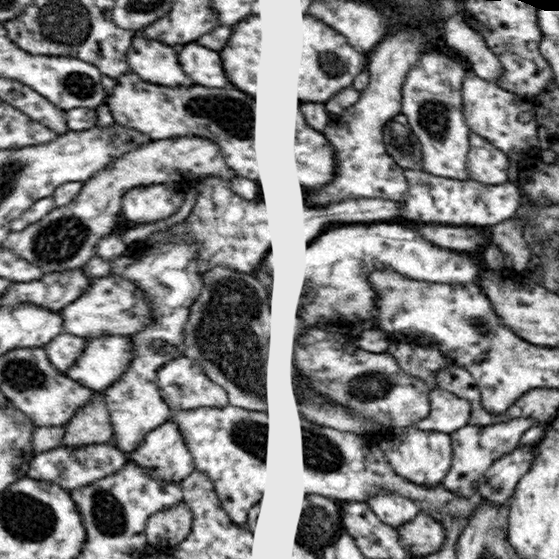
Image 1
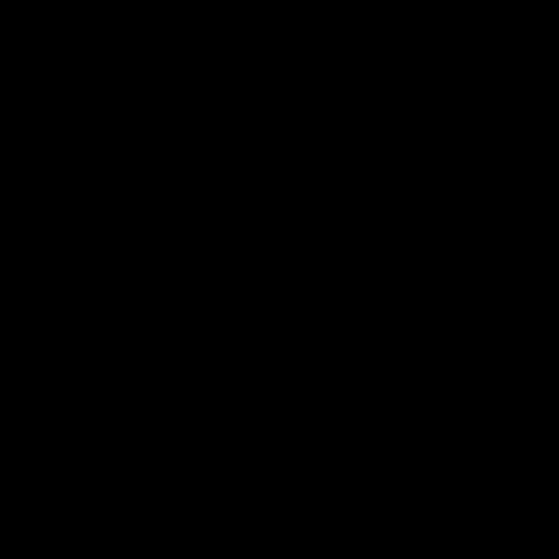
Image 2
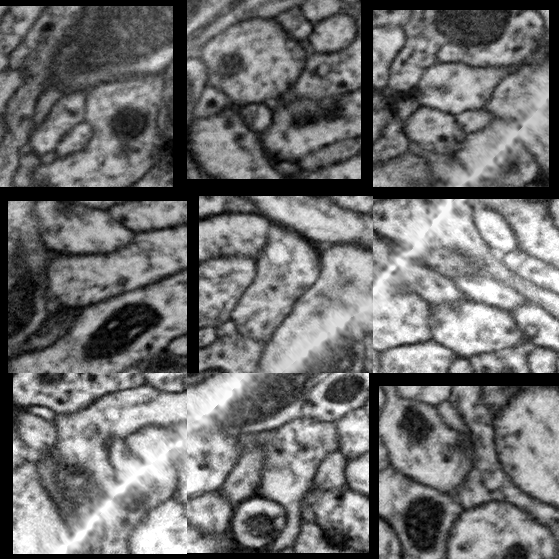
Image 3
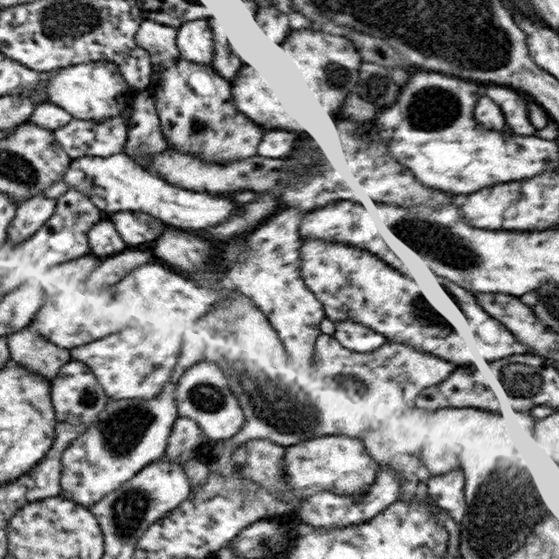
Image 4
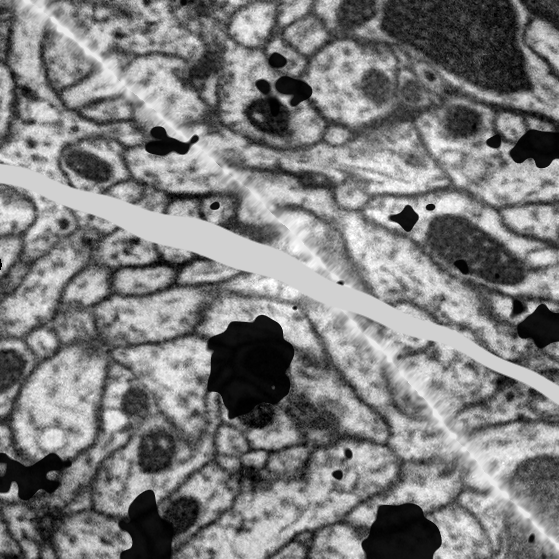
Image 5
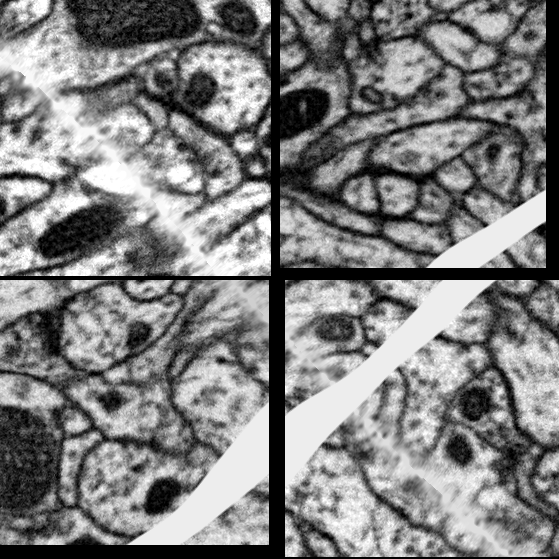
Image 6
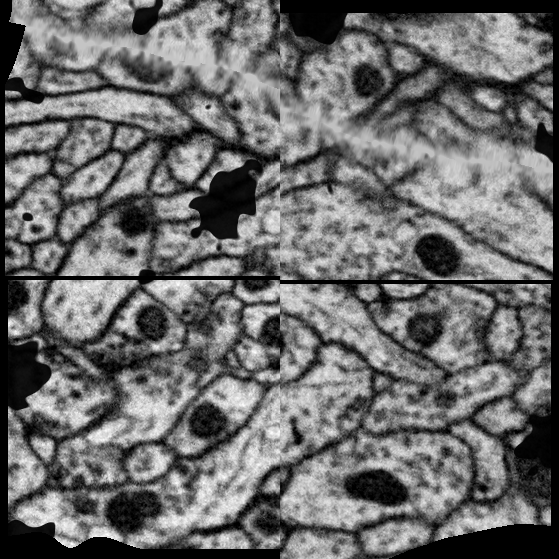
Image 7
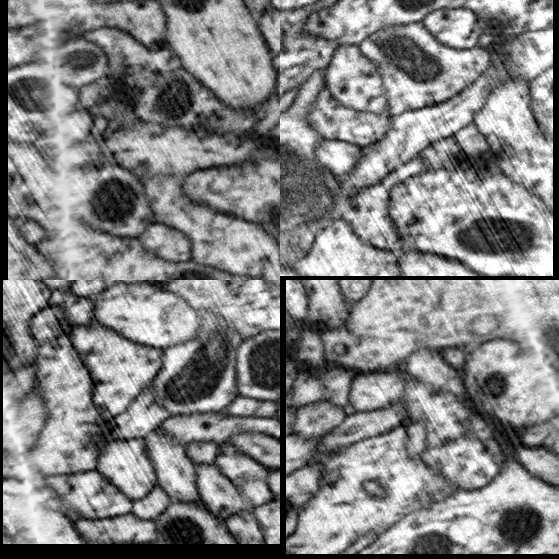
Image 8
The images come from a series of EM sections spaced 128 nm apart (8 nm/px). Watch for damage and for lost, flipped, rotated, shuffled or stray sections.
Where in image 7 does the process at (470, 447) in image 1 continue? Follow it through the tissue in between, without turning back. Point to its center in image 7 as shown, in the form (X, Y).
(492, 480)

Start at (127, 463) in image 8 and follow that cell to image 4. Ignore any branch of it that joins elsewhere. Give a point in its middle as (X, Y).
(103, 240)

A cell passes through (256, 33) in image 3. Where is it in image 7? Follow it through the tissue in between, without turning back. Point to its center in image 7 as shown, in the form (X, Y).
(349, 76)

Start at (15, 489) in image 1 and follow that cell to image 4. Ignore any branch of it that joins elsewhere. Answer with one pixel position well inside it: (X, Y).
(58, 537)

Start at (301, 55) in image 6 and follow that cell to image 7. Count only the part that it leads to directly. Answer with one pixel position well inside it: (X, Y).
(282, 56)

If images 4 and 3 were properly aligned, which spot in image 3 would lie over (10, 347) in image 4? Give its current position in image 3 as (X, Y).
(528, 348)

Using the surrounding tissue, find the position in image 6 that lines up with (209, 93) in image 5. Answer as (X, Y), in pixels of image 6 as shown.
(367, 77)

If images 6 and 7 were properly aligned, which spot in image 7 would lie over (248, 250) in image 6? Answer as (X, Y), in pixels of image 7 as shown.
(325, 232)

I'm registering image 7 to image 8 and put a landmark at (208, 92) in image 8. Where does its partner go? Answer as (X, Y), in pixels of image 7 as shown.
(121, 308)

